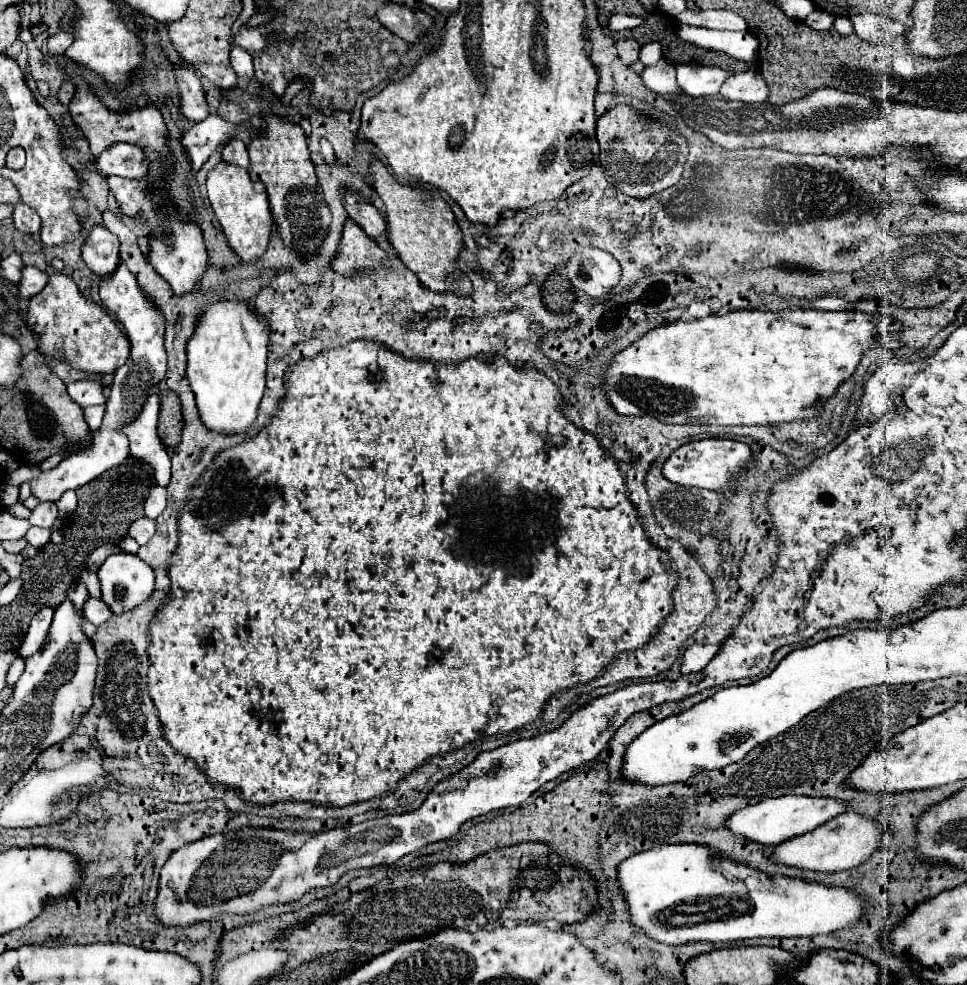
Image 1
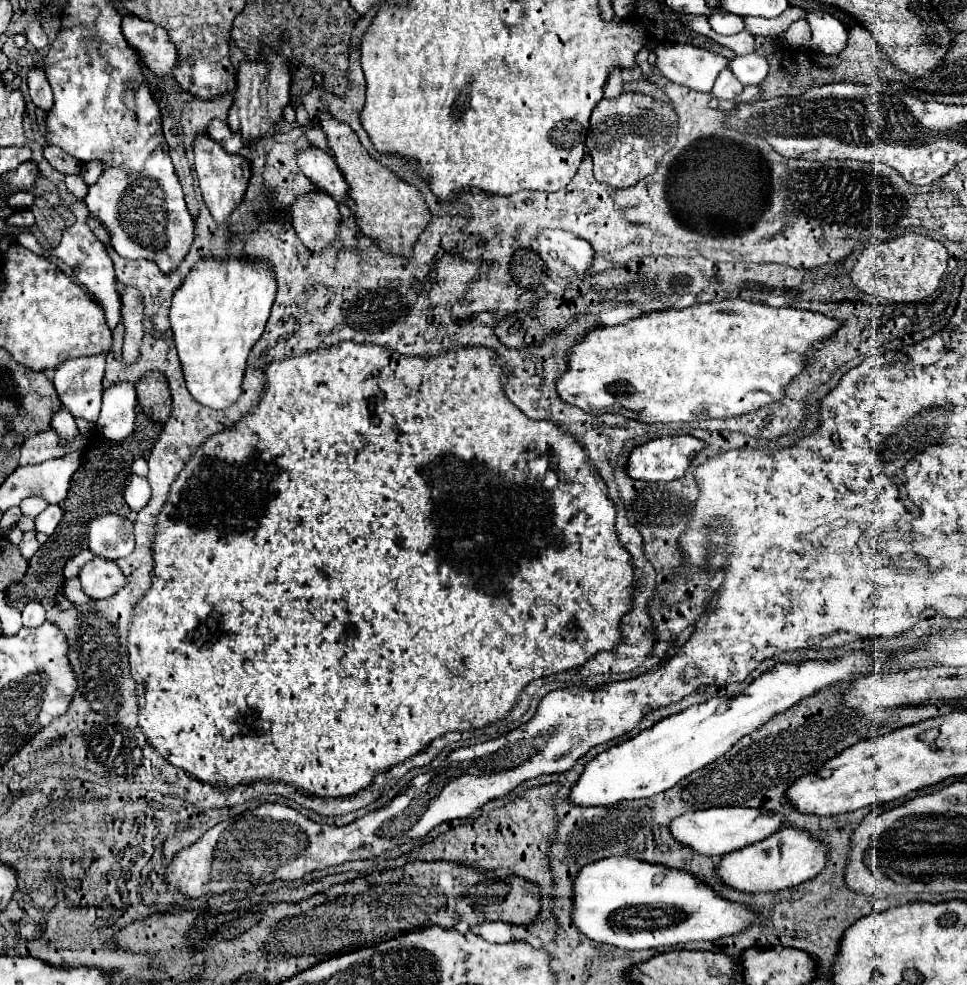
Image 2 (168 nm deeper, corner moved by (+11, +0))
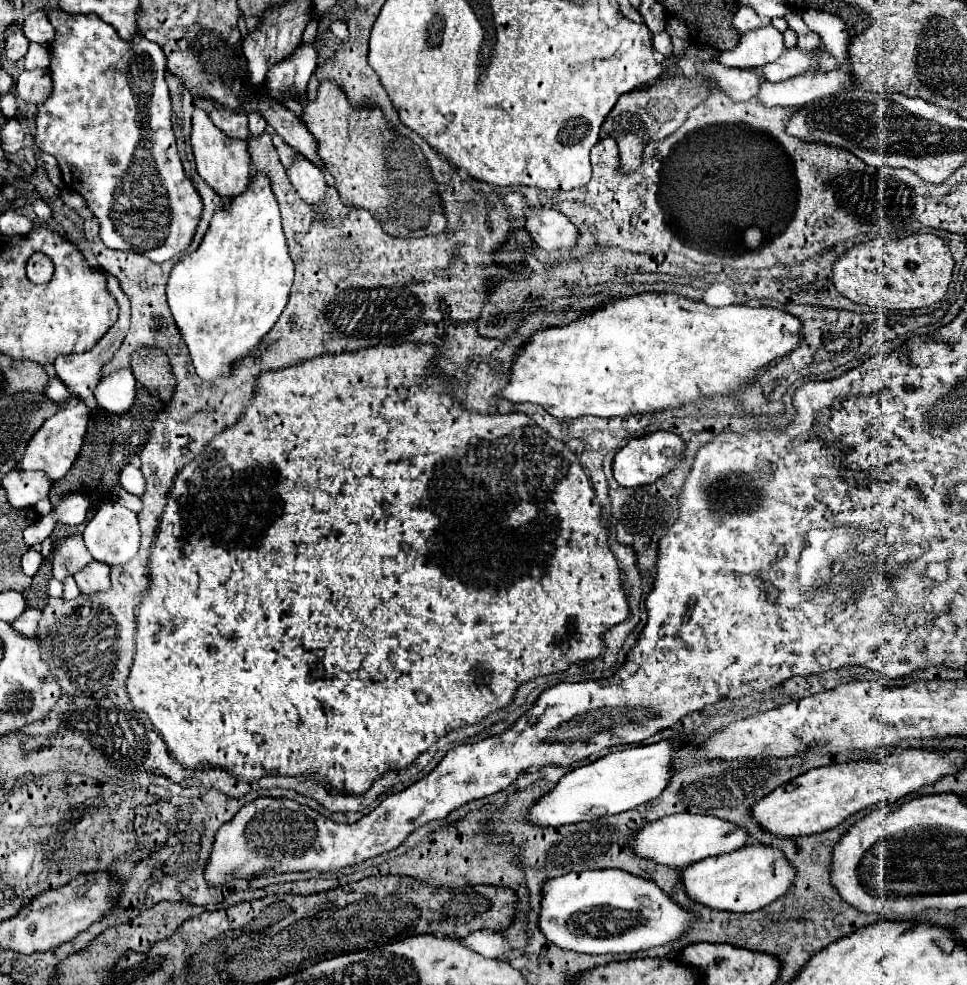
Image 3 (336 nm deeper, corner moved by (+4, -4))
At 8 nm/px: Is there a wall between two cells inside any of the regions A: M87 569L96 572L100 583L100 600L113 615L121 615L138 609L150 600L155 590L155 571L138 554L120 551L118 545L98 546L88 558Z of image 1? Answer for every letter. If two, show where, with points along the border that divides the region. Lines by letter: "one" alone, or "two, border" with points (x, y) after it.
A: two, border (119, 551), (112, 553), (96, 572)

